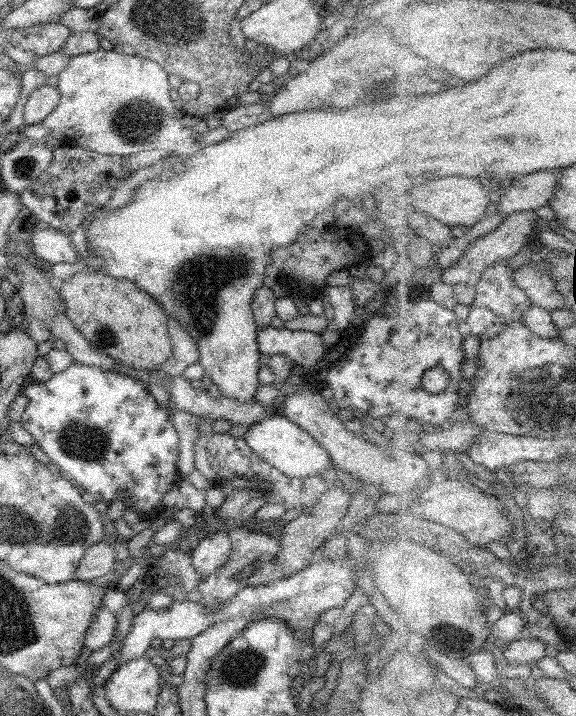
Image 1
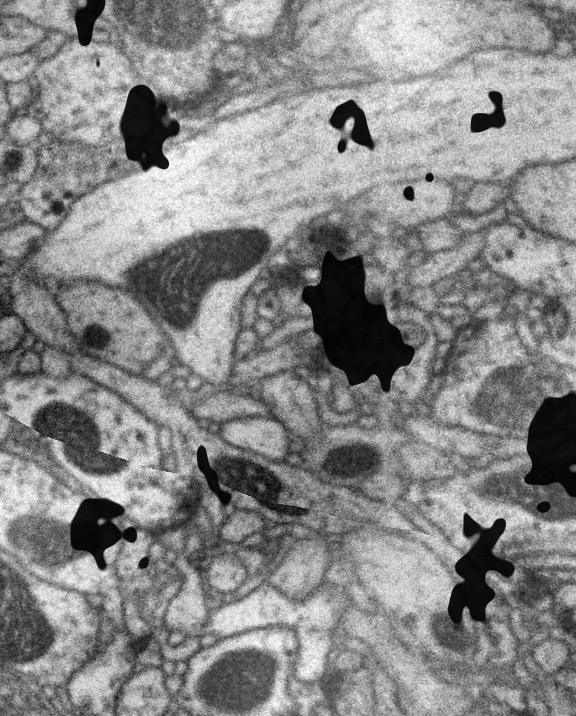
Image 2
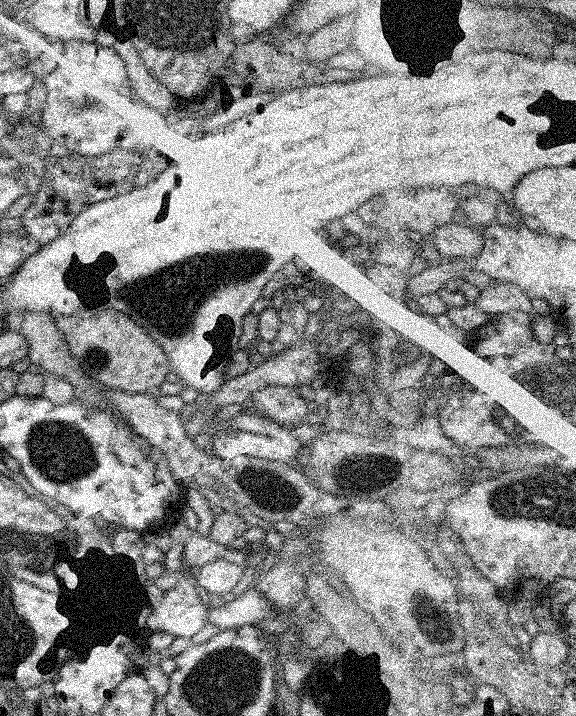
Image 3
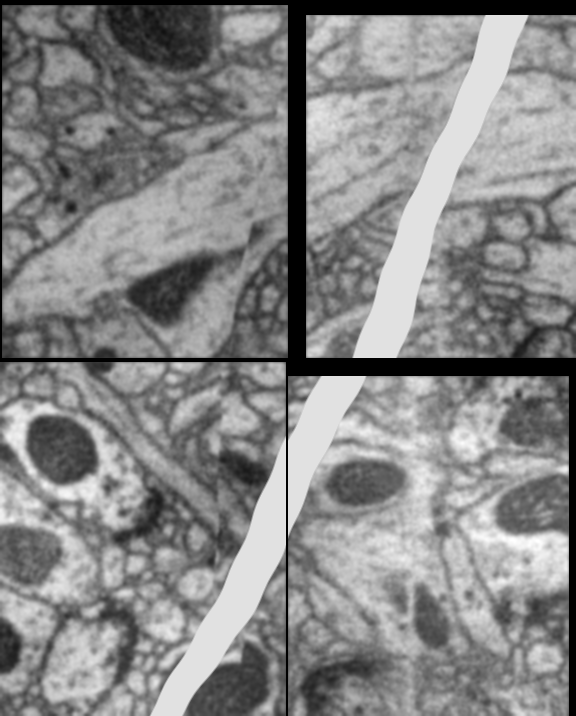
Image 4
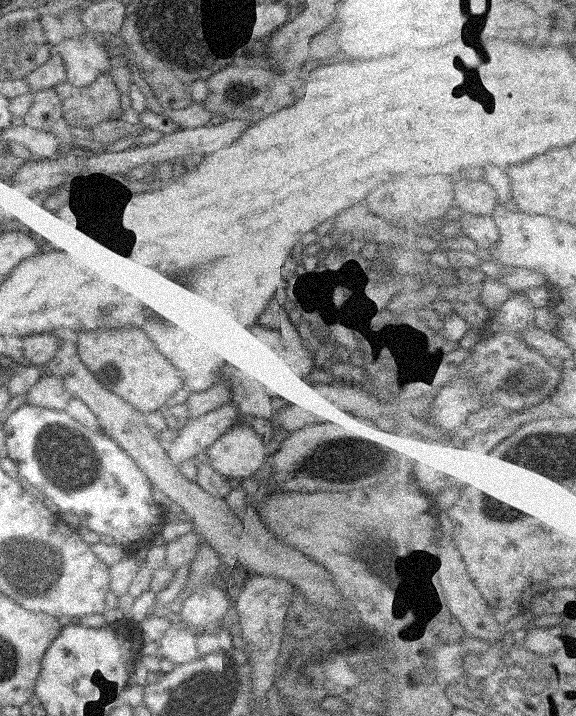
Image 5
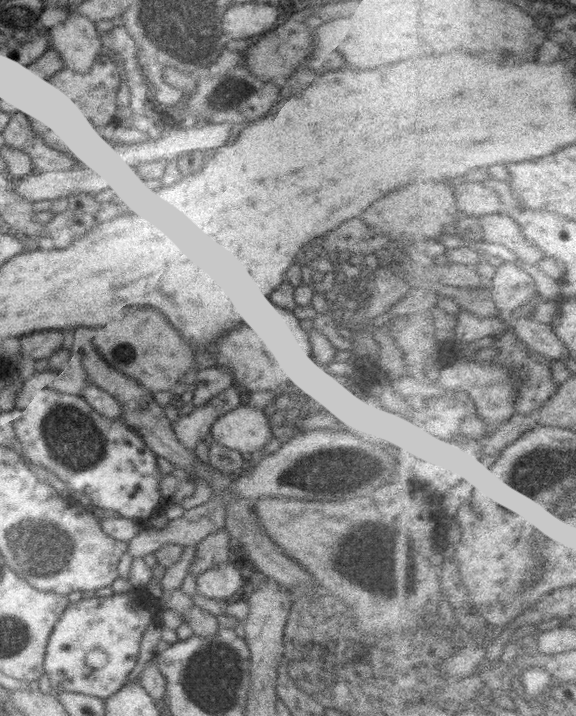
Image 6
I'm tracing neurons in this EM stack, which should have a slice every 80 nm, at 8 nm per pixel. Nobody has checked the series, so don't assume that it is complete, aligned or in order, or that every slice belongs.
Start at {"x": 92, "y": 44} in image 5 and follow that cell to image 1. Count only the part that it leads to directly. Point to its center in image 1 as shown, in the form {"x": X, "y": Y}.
{"x": 116, "y": 105}

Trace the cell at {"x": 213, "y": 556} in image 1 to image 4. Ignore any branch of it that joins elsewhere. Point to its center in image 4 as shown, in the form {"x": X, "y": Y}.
{"x": 196, "y": 585}

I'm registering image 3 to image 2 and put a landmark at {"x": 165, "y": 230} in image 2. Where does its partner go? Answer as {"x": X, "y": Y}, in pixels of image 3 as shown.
{"x": 163, "y": 248}

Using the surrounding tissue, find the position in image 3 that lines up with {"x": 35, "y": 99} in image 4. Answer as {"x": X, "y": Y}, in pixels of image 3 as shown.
{"x": 47, "y": 99}

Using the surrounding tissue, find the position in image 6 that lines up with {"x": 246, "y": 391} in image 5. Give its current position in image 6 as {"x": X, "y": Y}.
{"x": 256, "y": 368}

